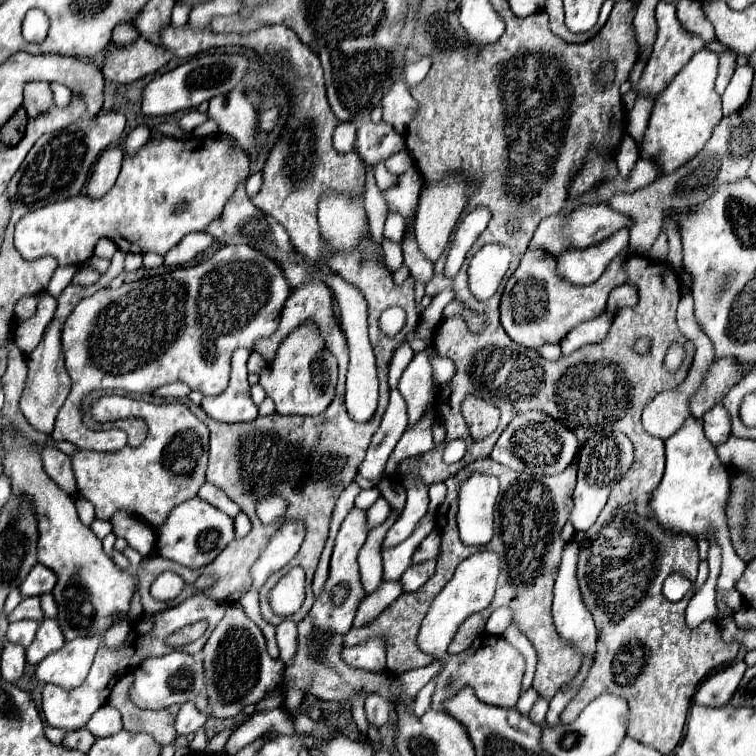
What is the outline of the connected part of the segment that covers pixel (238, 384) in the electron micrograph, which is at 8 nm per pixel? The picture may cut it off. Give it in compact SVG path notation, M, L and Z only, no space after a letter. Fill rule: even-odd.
M237 349L235 355L231 357L229 387L217 397L203 397L201 409L215 421L237 423L237 421L253 421L257 417L257 405L251 401L249 395L247 359L249 351Z

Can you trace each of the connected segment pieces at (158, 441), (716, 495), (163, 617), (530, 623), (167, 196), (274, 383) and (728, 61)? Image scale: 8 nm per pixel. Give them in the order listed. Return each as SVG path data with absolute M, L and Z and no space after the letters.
M105 395L92 403L91 415L100 423L139 417L149 427L147 439L135 449L123 447L123 451L117 453L78 450L69 455L77 491L93 503L97 519L111 519L117 511L133 511L133 515L159 527L175 505L197 495L205 483L209 429L185 405L153 405L123 395Z
M689 415L681 425L681 429L665 441L665 455L667 455L667 465L665 465L663 481L655 489L649 501L653 519L657 519L669 531L683 531L689 535L697 535L697 533L707 535L709 529L715 529L715 537L719 539L721 555L723 555L723 567L717 583L717 603L721 611L719 621L731 619L733 609L723 601L723 595L735 589L735 583L745 571L745 563L735 555L727 529L727 517L723 515L723 507L727 503L727 491L731 489L729 469L719 461L715 447L707 441L703 433L703 421L695 419L693 415Z
M197 593L193 597L189 597L187 601L179 603L177 607L171 607L163 613L153 613L153 615L145 615L131 631L131 637L127 639L127 643L117 649L117 651L111 651L107 647L99 647L97 655L95 655L95 661L91 665L91 671L85 679L85 683L77 689L71 689L71 691L65 691L61 687L55 687L55 685L45 685L43 689L43 715L45 715L45 721L51 725L51 727L59 727L59 729L65 729L65 731L71 731L71 729L81 729L87 725L87 721L91 719L91 715L101 707L105 705L109 693L111 693L111 687L115 685L115 681L125 675L127 671L133 671L137 665L141 665L141 661L145 661L147 657L155 657L155 655L165 655L165 653L171 653L173 647L169 647L165 643L165 639L179 631L181 627L185 625L191 625L191 623L197 623L197 621L207 621L209 627L207 631L191 645L185 645L183 651L185 653L191 653L191 655L197 655L205 641L209 639L211 631L217 627L217 623L221 621L221 617L225 615L225 605L219 603L219 601L213 601L209 599L207 595L203 593Z
M569 469L551 477L545 477L545 475L529 477L529 475L519 475L513 471L513 479L509 479L509 483L501 483L499 505L505 505L505 507L497 509L499 519L495 521L495 537L487 545L487 549L497 551L501 559L499 585L489 607L467 617L449 645L451 655L465 651L473 643L473 639L485 631L485 623L489 615L499 607L509 607L511 623L519 627L519 631L533 643L537 651L539 667L535 671L533 689L543 697L553 697L559 685L575 677L577 667L579 667L577 653L565 641L561 641L551 619L553 588L557 567L559 567L559 557L565 545L561 541L561 529L567 523L569 513L571 513L571 495L575 489L575 475L577 475L577 469Z
M223 133L209 135L209 137L187 137L187 139L171 139L159 137L149 139L137 153L129 155L123 151L123 167L115 187L101 199L91 199L89 195L75 195L71 199L55 201L41 209L29 211L17 225L15 225L15 247L25 259L39 259L51 255L57 259L59 267L69 265L83 265L87 259L93 257L95 245L101 237L111 239L119 251L123 253L159 253L165 255L173 249L187 233L205 231L211 221L215 221L221 213L225 203L231 199L235 187L249 179L249 157L239 151Z
M313 323L301 325L281 343L273 363L261 371L259 385L267 393L267 398L258 407L260 416L275 413L275 405L281 415L321 415L321 411L331 405L337 385L337 361L331 353L323 351L323 341Z
M721 51L717 53L719 57L719 77L717 77L717 83L715 83L715 89L719 95L723 95L731 75L735 73L735 67L737 67L737 57L733 51Z

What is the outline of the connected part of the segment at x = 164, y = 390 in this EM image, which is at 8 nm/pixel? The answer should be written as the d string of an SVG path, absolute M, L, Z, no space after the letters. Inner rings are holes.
M171 383L171 385L163 385L163 387L157 387L153 391L153 395L157 397L175 397L175 399L183 399L189 395L189 387L185 383Z

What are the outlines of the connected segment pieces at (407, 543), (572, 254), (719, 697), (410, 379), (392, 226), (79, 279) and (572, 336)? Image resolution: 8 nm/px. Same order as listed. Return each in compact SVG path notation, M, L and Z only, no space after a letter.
M431 512L423 517L423 523L419 523L419 527L415 527L413 535L409 539L405 539L403 543L395 545L395 547L385 547L383 549L383 579L385 581L397 581L405 569L411 567L411 555L417 549L417 545L423 541L423 537L428 535L435 526L435 516Z
M622 228L609 238L587 249L567 249L559 261L559 273L575 285L589 285L601 277L611 259L629 244L629 230Z
M733 661L721 671L711 673L701 681L697 693L695 693L695 703L697 705L707 705L707 707L723 707L731 695L735 693L747 665L743 661Z
M417 353L409 367L403 371L403 377L399 381L399 391L407 403L407 415L409 423L407 427L413 427L421 417L429 403L433 403L433 383L431 383L431 365L427 359L427 353Z
M391 215L391 217L387 217L387 221L385 221L385 231L383 231L383 237L385 239L389 239L389 241L393 241L393 243L401 243L403 241L403 233L405 231L405 221L403 221L403 217L399 217L399 215Z
M85 267L85 269L81 269L81 271L77 271L75 273L75 277L73 277L73 285L79 285L79 287L89 287L89 285L93 285L93 283L97 283L99 281L99 273L97 271L93 271L91 267Z
M601 313L597 319L585 321L579 327L575 327L563 341L561 351L563 355L571 355L583 345L593 345L603 341L603 337L609 333L609 313Z

